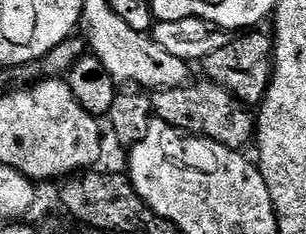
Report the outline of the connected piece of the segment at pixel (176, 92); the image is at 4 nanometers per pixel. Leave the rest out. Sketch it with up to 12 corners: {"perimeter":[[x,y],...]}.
{"perimeter":[[194,81],[162,90],[156,117],[241,150],[255,114],[232,89]]}

